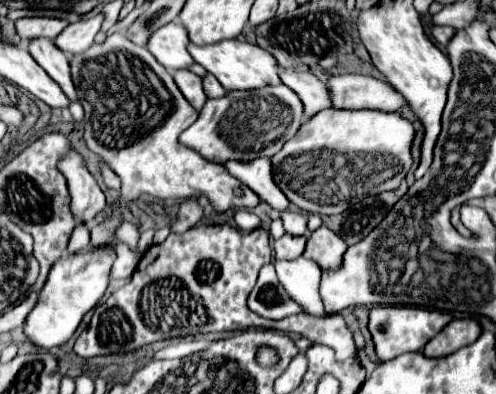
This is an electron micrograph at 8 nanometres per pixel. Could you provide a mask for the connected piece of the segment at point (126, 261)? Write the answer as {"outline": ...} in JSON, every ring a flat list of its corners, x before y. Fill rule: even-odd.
{"outline":[[117,244,117,260,111,268,111,278,129,278,137,268,137,254,127,252,127,244]]}

